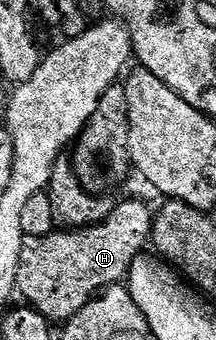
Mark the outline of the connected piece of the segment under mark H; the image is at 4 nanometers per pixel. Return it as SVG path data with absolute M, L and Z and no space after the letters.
M125 200L122 204L118 203L114 207L113 213L103 221L102 224L93 224L89 228L75 228L72 230L55 230L50 236L43 238L35 238L34 236L26 236L23 242L23 250L19 250L19 270L17 271L17 286L16 291L25 295L24 303L36 310L41 316L45 317L50 322L68 322L72 316L79 314L79 310L83 310L83 306L87 306L94 296L105 291L106 288L111 288L120 285L126 279L131 270L131 266L135 262L135 258L142 255L146 251L147 245L150 243L153 234L153 218L155 212L151 207L148 208L141 200Z

